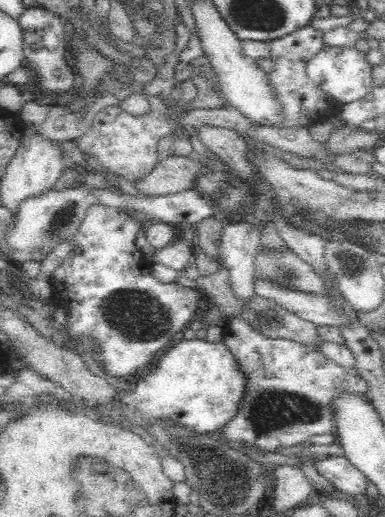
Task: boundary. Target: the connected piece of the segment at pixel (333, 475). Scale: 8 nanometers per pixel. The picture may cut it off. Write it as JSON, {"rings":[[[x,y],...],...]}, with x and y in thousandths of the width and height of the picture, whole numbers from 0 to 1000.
{"rings":[[[829,882],[826,894],[816,894],[813,899],[883,952],[909,956],[909,959],[951,956],[948,917],[935,913],[896,882]]]}

